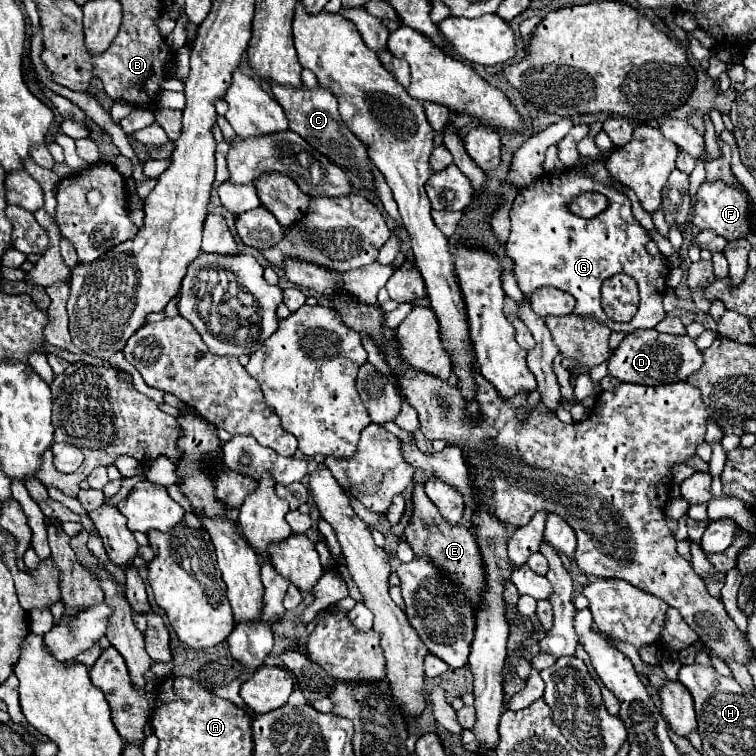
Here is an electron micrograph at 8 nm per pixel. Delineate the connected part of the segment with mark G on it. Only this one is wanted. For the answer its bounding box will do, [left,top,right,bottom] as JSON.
[505,167,669,333]

